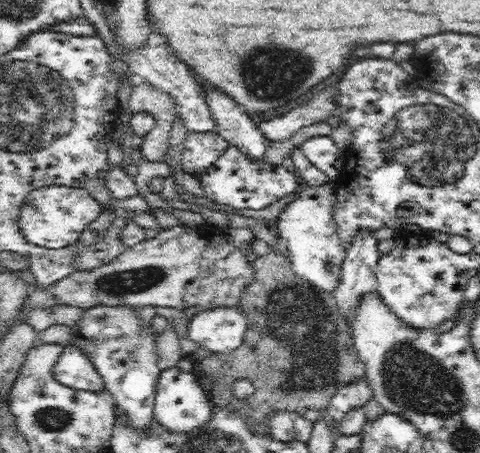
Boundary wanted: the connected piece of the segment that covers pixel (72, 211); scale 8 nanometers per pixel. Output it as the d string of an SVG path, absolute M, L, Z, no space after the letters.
M52 185L38 188L24 199L20 213L20 229L32 244L43 248L60 249L75 243L83 229L105 213L105 209L89 195L88 187Z

